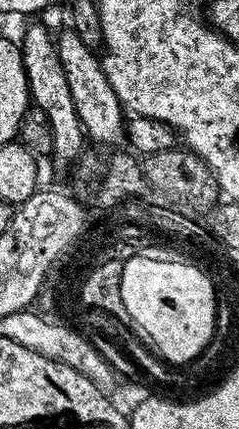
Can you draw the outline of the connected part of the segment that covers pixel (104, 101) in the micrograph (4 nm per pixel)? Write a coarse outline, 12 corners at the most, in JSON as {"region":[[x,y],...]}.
{"region":[[76,30],[55,39],[80,125],[100,146],[125,137],[126,111]]}

